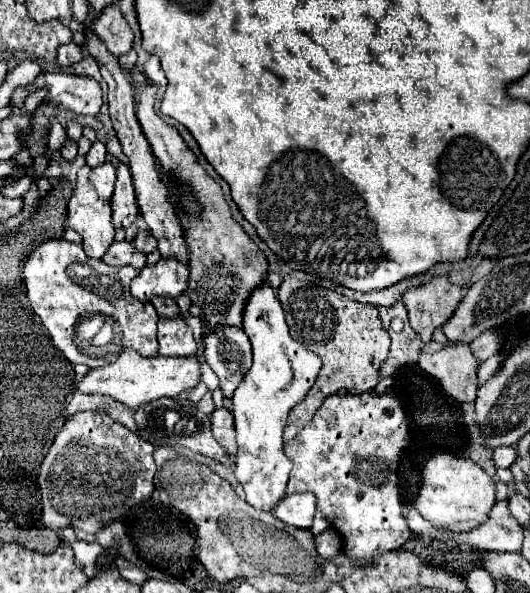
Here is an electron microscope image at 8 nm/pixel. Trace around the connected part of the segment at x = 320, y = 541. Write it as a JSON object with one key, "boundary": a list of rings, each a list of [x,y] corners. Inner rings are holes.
{"boundary":[[[325,530],[323,534],[315,536],[315,546],[323,558],[333,558],[335,554],[341,552],[341,542],[331,530]]]}

